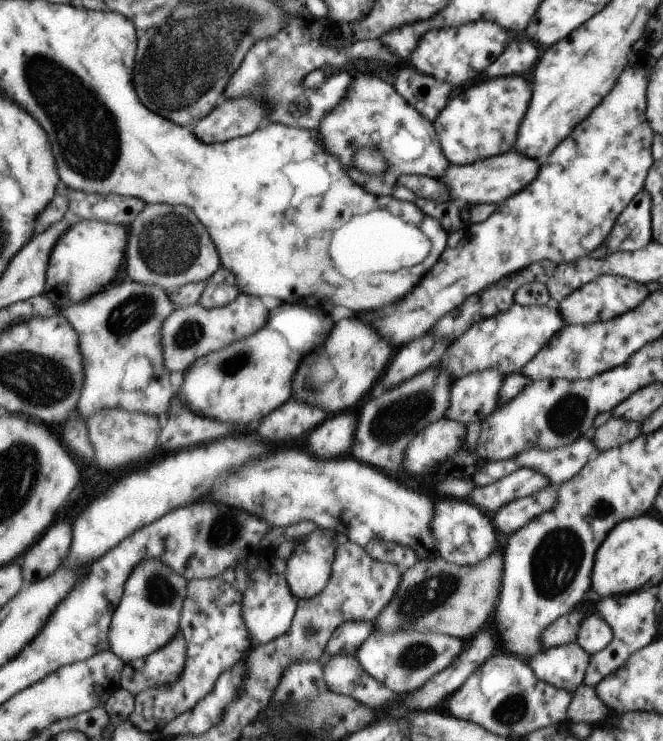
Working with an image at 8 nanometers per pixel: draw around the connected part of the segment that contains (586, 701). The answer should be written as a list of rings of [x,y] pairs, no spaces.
[[[585,682],[570,694],[566,720],[571,723],[589,723],[591,725],[605,721],[609,717],[606,706],[597,698],[594,688]]]

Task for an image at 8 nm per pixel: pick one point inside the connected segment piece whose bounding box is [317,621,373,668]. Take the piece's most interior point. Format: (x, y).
(347, 639)

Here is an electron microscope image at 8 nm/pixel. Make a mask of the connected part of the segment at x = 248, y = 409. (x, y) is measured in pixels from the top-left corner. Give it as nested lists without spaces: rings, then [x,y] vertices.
[[[263,327],[253,336],[228,346],[227,350],[194,362],[183,373],[183,383],[178,393],[199,416],[221,422],[260,422],[287,400],[296,397],[291,396],[291,388],[301,354],[287,344],[287,338],[279,330]]]

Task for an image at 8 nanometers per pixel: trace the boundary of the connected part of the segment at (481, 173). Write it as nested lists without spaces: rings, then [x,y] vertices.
[[[511,150],[468,165],[449,164],[445,174],[437,180],[448,188],[450,198],[453,198],[453,202],[456,202],[458,206],[463,206],[463,204],[497,205],[530,185],[530,182],[533,182],[538,176],[538,168],[539,164],[535,159]]]

